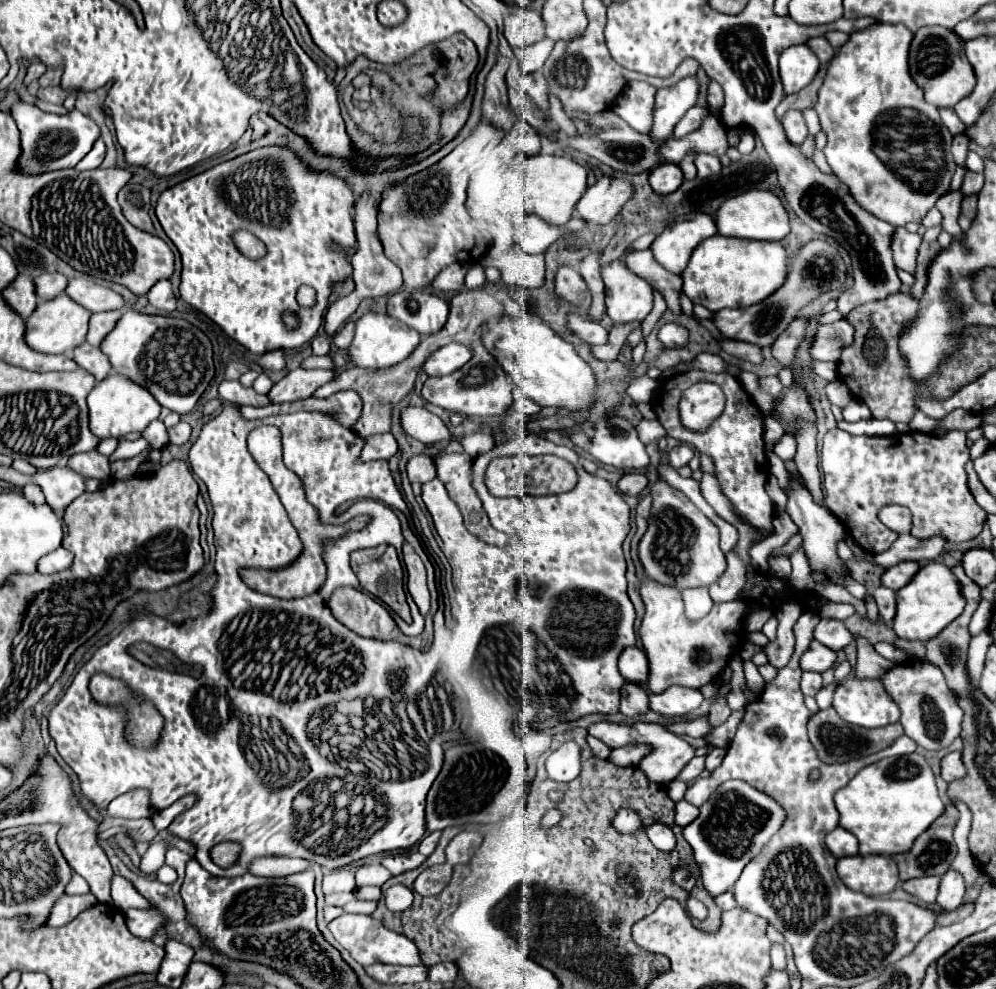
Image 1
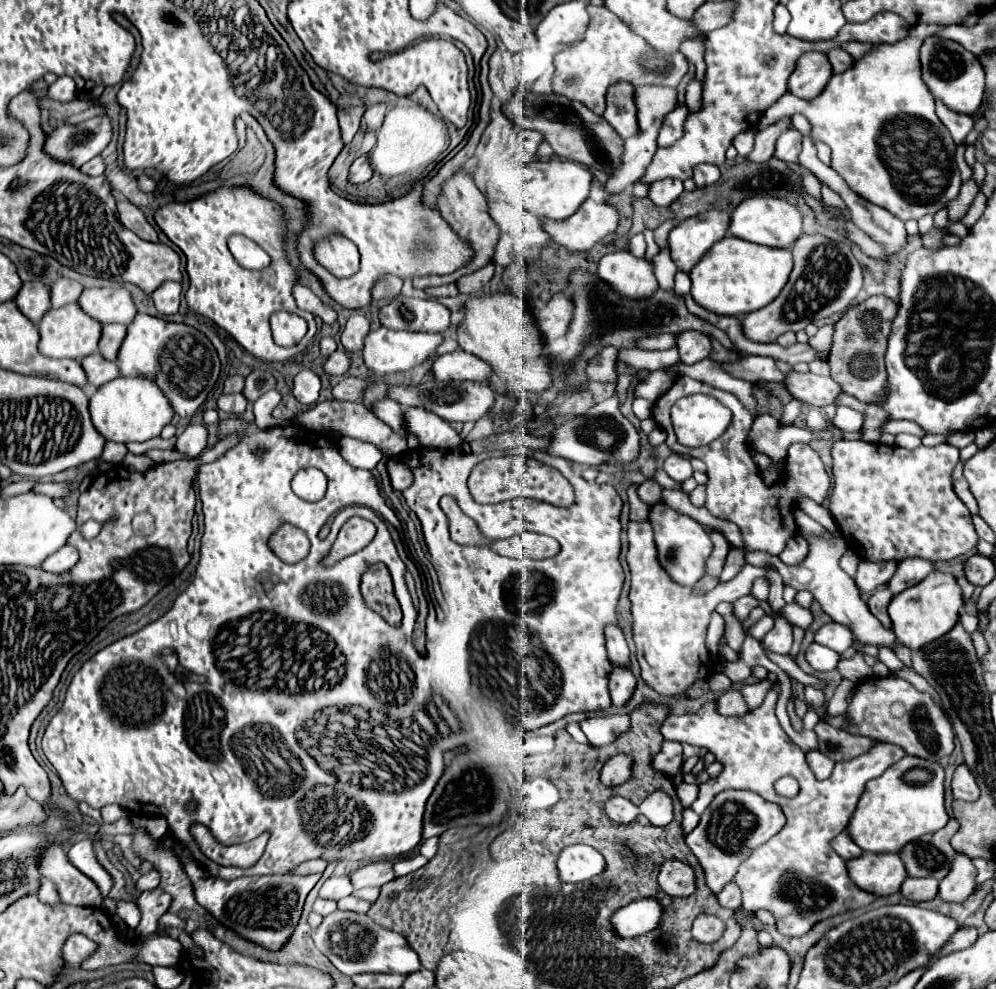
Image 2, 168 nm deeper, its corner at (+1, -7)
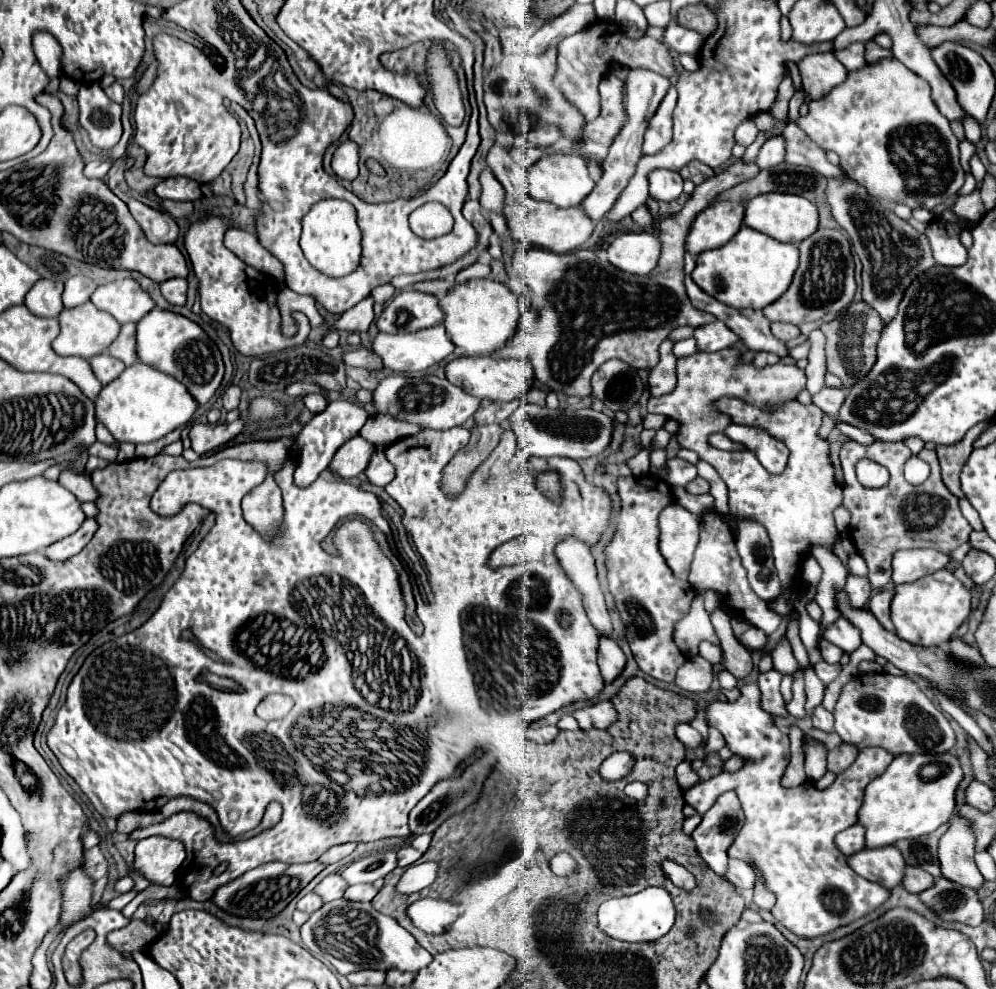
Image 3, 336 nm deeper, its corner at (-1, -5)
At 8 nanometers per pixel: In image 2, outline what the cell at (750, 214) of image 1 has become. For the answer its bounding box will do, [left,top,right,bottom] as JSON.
[729,196,801,248]

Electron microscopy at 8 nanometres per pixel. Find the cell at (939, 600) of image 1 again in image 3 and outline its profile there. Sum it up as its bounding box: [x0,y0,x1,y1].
[891,570,971,646]

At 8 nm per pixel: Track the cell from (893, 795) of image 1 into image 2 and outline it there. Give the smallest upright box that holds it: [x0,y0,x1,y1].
[847,756,949,852]

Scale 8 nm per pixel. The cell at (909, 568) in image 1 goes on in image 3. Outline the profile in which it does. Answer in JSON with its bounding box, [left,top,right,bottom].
[893,548,949,582]

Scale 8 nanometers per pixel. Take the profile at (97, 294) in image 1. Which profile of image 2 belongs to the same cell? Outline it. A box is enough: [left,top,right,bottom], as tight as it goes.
[77,288,137,324]

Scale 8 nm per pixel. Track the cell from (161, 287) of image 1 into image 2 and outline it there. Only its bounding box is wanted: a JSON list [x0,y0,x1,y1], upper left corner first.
[151,282,181,316]

